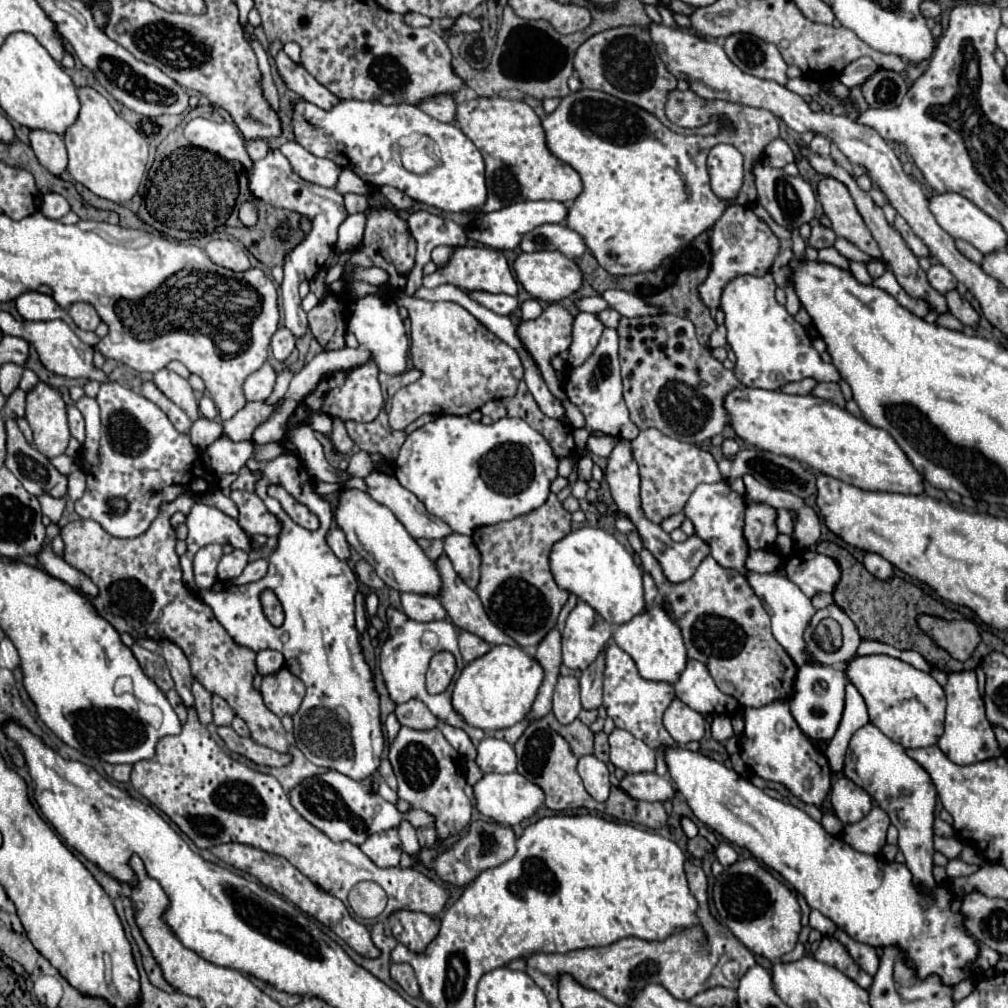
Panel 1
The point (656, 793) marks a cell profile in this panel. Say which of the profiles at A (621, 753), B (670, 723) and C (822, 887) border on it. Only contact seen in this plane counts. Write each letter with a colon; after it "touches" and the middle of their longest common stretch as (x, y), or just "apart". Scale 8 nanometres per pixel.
A: touches (640, 771)
B: apart
C: touches (671, 782)

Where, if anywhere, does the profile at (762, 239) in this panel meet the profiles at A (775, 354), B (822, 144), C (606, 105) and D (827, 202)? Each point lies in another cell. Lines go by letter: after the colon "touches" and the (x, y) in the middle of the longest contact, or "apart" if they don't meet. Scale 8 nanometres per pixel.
A: touches (736, 277)
B: apart
C: touches (718, 219)
D: apart

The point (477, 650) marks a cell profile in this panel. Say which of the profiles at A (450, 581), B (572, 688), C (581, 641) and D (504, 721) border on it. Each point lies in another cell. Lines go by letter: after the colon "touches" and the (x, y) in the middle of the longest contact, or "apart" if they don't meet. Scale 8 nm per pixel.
A: touches (476, 635)
B: apart
C: apart
D: touches (480, 656)

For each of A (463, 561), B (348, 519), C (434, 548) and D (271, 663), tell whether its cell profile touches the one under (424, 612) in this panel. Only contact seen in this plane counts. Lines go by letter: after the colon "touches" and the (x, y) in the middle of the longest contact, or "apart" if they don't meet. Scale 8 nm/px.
A: apart
B: touches (419, 593)
C: apart
D: apart

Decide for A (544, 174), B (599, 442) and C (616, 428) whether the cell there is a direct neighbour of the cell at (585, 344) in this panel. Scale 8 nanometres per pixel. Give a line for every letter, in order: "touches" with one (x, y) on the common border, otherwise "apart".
A: apart
B: apart
C: touches (591, 353)

